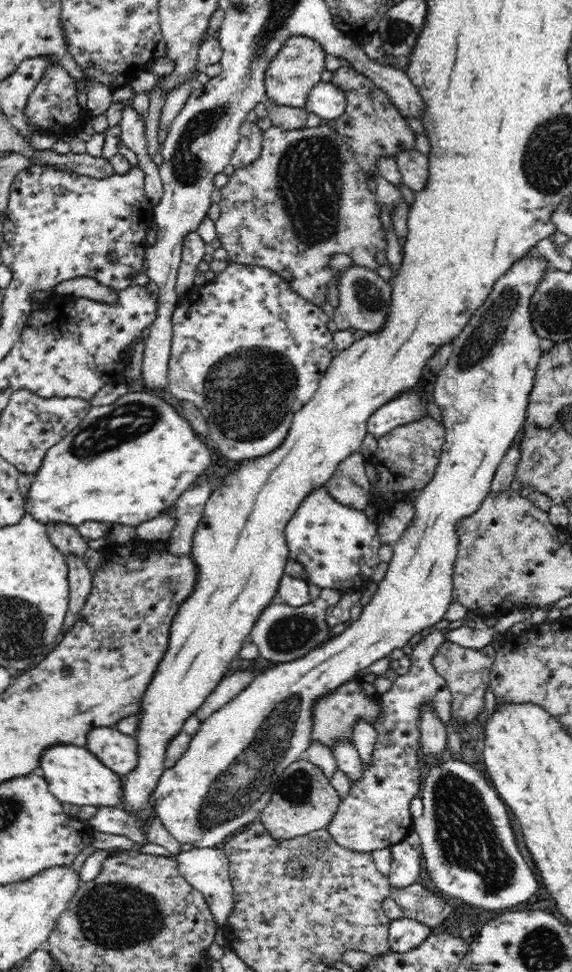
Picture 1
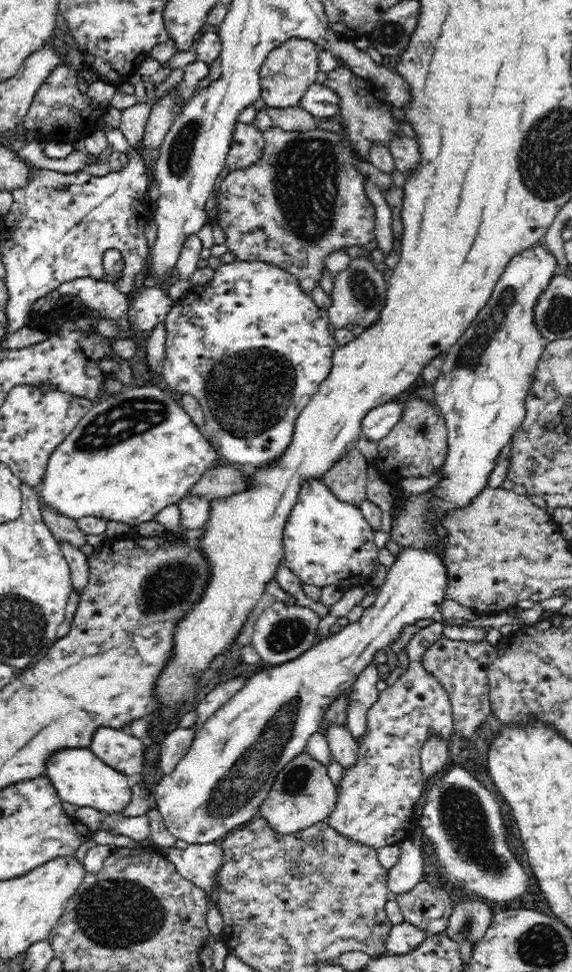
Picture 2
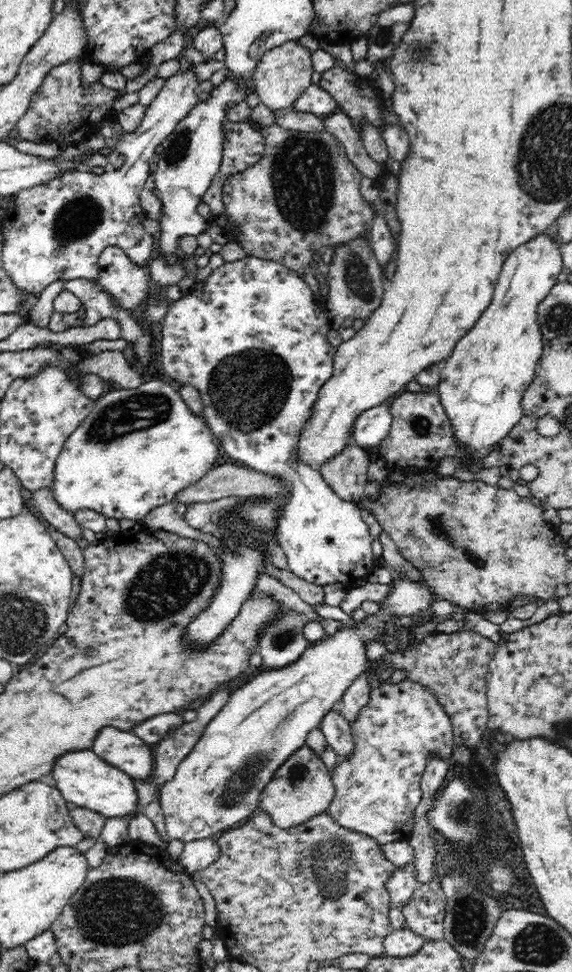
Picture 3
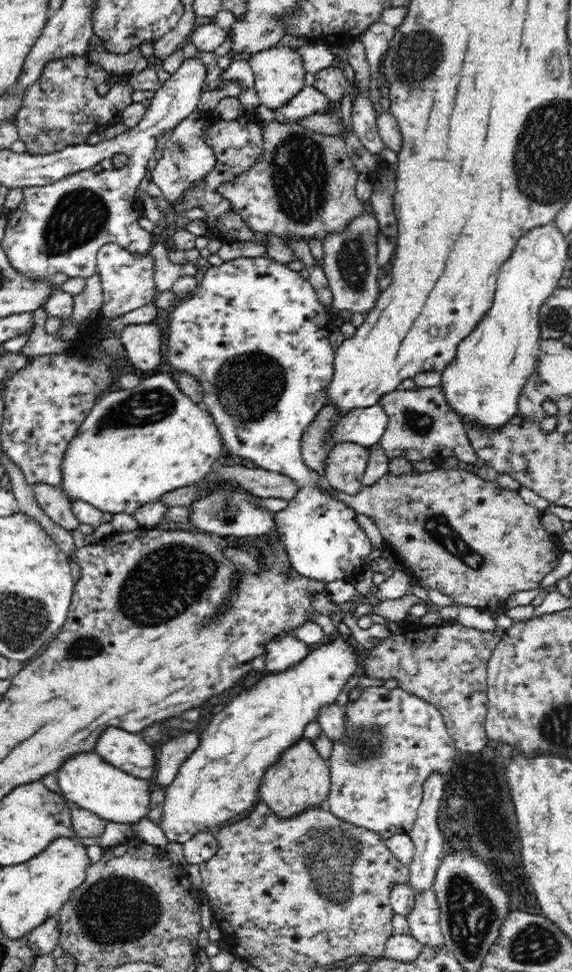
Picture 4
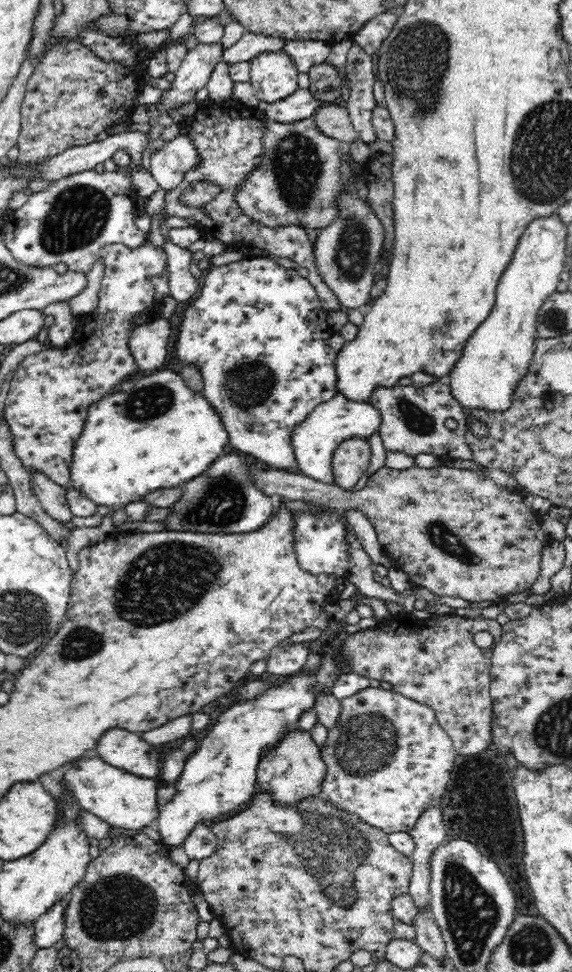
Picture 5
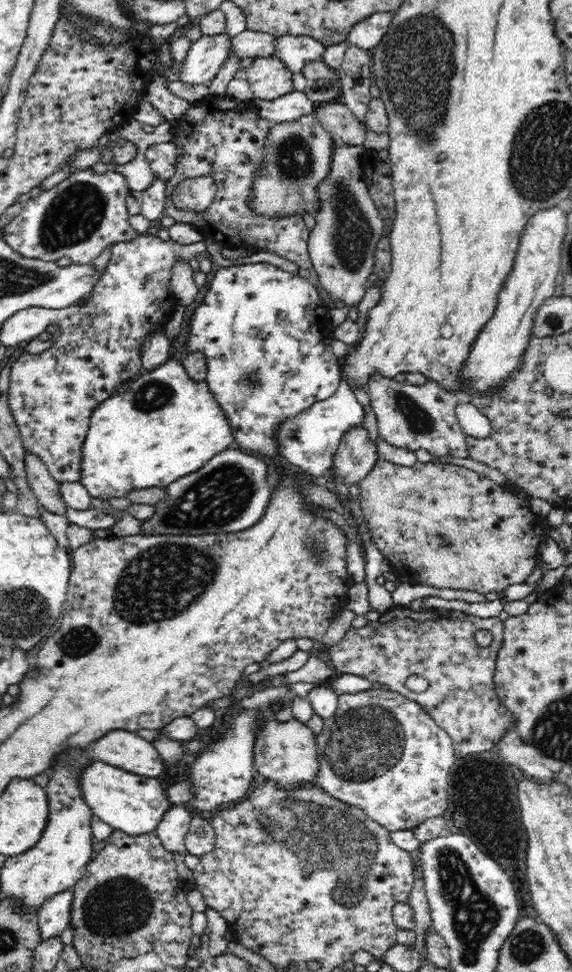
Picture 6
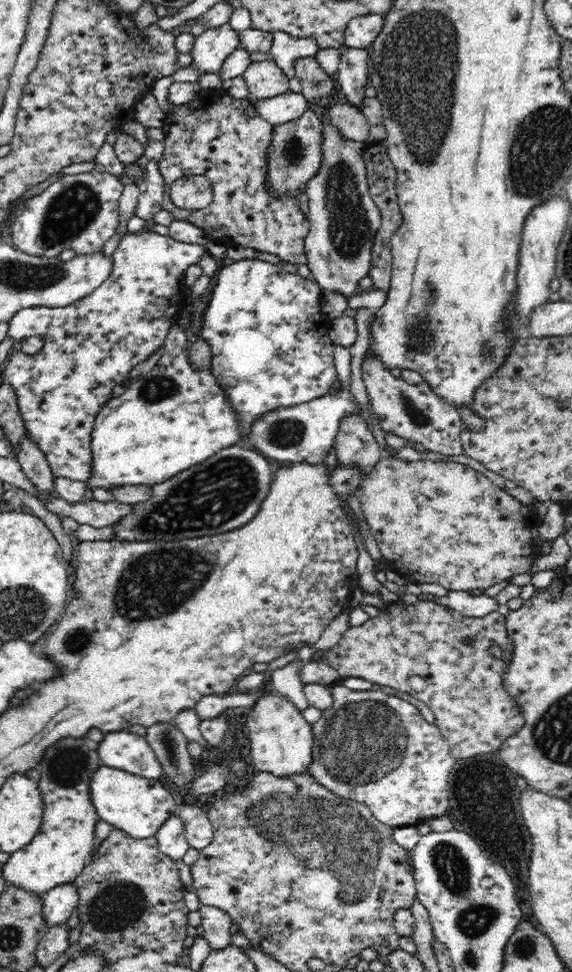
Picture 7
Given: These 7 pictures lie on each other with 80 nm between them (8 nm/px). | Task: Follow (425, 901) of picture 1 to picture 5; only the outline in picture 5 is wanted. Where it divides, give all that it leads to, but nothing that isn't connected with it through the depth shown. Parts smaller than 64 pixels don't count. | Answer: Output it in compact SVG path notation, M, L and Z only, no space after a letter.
M428 906L418 908L416 916L414 916L413 928L415 931L415 941L421 946L423 952L437 956L445 956L445 940L442 937L442 932L436 925L433 912Z

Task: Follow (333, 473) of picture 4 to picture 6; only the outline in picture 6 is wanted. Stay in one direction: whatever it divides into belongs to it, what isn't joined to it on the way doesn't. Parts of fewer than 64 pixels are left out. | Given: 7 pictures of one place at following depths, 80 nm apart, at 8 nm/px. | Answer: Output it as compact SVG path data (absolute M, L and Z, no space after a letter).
M354 427L345 433L333 458L334 475L342 489L360 483L378 461L377 446L370 442L364 427Z

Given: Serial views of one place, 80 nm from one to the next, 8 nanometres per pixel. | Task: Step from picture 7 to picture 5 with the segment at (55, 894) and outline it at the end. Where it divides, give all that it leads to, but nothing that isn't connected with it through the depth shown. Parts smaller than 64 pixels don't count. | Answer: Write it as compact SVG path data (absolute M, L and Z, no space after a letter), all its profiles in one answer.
M67 898L59 900L44 913L44 916L36 920L34 936L32 936L36 950L53 947L58 940L62 939L65 930L66 905Z

